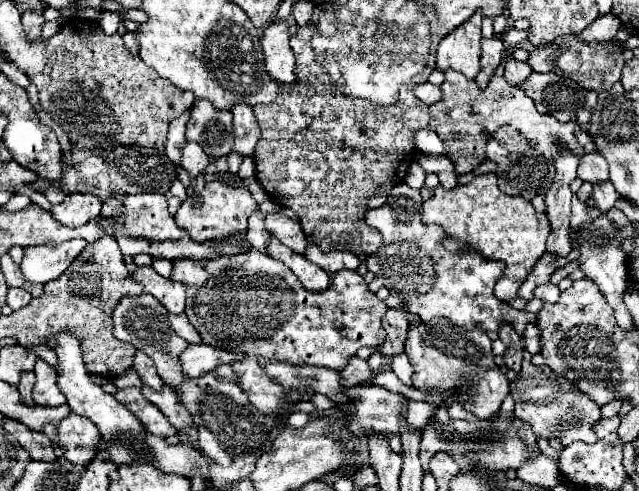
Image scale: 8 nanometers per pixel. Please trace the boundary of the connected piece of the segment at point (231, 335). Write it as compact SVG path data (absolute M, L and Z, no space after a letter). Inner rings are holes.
M254 248L232 258L182 258L172 264L170 278L186 286L186 316L200 332L202 342L250 356L234 364L240 376L238 384L242 384L250 404L270 416L284 414L290 404L284 400L284 388L278 388L264 368L258 368L258 356L338 370L360 346L380 346L384 342L382 316L388 308L370 292L356 270L340 270L332 274L326 290L308 292L290 268Z

